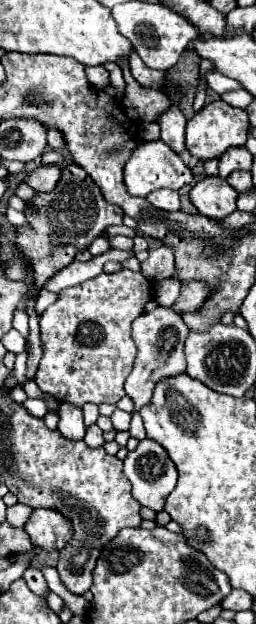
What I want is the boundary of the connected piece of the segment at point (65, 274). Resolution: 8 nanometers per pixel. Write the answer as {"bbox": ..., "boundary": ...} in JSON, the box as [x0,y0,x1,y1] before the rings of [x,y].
{"bbox":[44,249,134,293],"boundary":[[[110,249],[110,251],[102,253],[102,255],[92,257],[92,259],[86,261],[86,263],[72,261],[72,265],[68,265],[68,267],[60,269],[58,273],[54,273],[54,275],[44,283],[44,289],[58,293],[58,291],[62,291],[62,289],[66,289],[66,287],[78,285],[78,283],[82,283],[82,281],[86,281],[86,279],[92,279],[92,277],[100,275],[102,269],[104,269],[104,265],[106,265],[108,261],[120,261],[120,263],[122,263],[122,261],[130,259],[132,255],[134,255],[134,251]]]}

